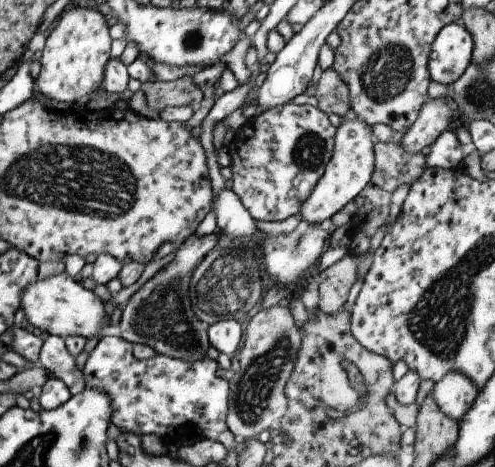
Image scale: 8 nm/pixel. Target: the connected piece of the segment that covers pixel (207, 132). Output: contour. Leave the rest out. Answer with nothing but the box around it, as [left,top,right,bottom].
[198,70,263,199]

